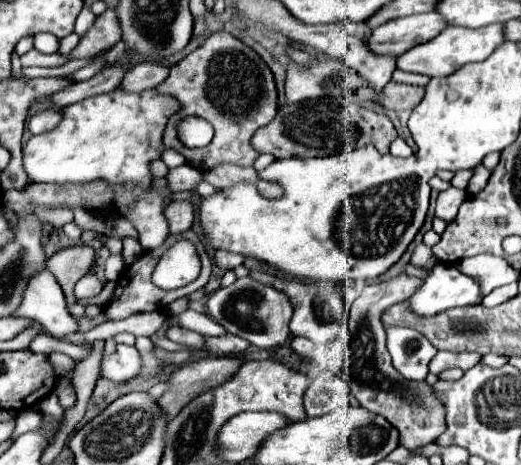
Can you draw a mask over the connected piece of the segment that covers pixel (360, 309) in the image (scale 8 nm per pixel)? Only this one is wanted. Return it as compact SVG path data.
M402 273L392 281L370 283L364 287L362 295L352 303L348 311L350 345L344 367L340 369L340 375L348 381L358 403L370 413L382 415L388 423L392 423L392 427L396 427L400 433L400 445L406 449L428 445L430 441L436 441L436 437L446 429L444 405L440 405L440 401L432 395L432 387L428 383L406 381L392 367L390 353L386 349L386 331L380 323L380 311L394 303L406 301L420 287L420 283L422 279Z

